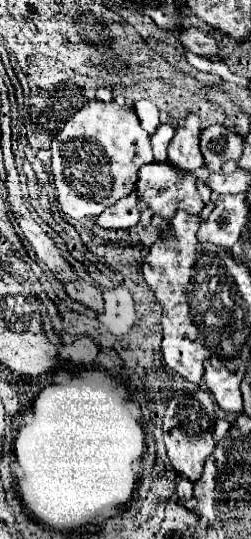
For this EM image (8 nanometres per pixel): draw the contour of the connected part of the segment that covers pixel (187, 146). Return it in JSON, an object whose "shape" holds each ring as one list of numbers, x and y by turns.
{"shape":[[189,114,185,118,185,128,177,130,167,150,167,164,179,168,181,172,195,172,203,166,203,156,199,152,199,118]]}

